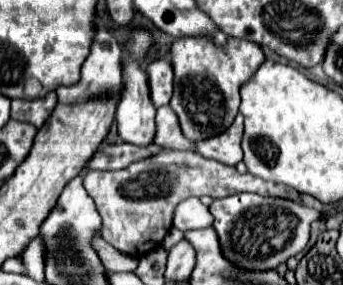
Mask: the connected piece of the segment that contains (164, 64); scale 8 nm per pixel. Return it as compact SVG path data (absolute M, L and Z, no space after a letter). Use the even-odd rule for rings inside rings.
M160 58L154 60L146 66L146 74L148 74L148 88L150 88L150 100L152 104L164 106L170 102L172 96L172 68L170 68L170 60L168 58Z

